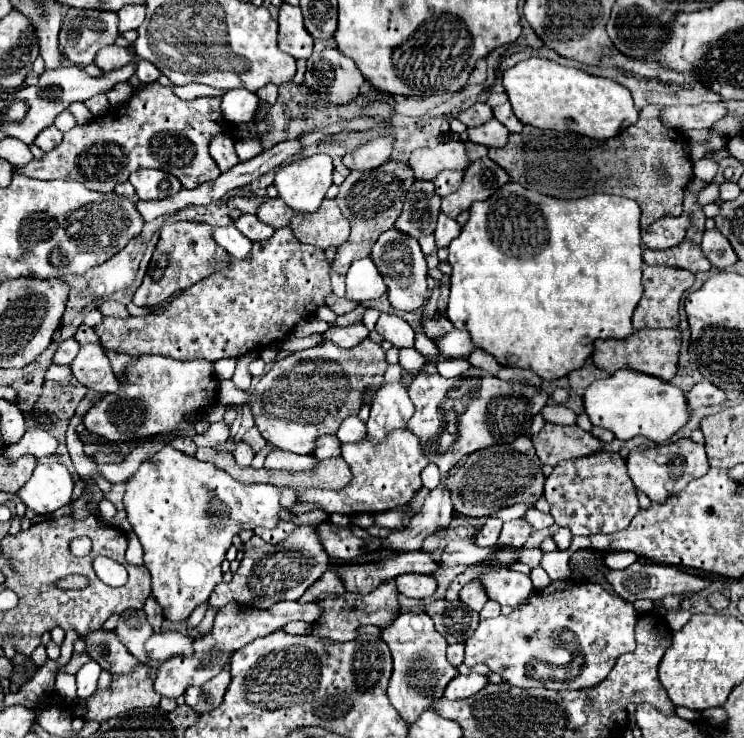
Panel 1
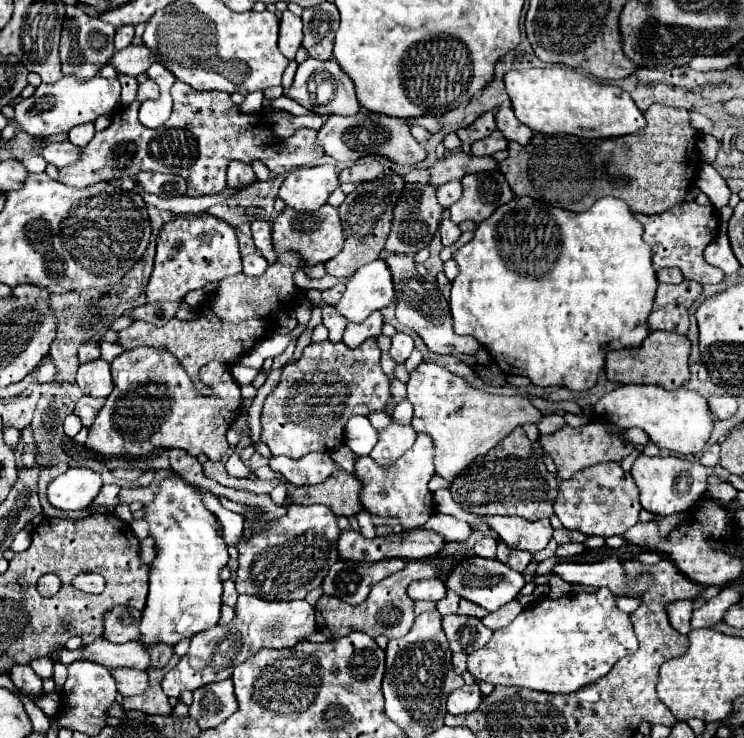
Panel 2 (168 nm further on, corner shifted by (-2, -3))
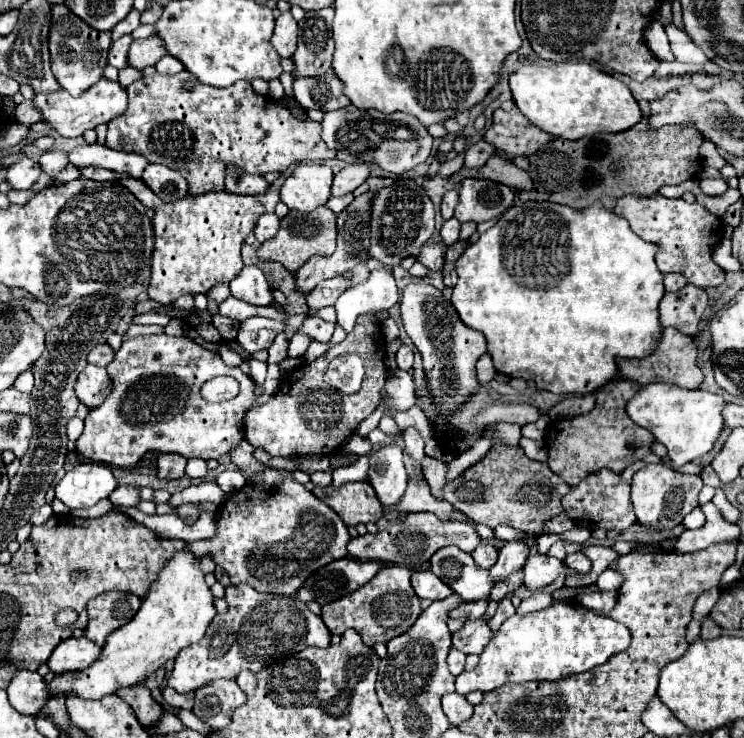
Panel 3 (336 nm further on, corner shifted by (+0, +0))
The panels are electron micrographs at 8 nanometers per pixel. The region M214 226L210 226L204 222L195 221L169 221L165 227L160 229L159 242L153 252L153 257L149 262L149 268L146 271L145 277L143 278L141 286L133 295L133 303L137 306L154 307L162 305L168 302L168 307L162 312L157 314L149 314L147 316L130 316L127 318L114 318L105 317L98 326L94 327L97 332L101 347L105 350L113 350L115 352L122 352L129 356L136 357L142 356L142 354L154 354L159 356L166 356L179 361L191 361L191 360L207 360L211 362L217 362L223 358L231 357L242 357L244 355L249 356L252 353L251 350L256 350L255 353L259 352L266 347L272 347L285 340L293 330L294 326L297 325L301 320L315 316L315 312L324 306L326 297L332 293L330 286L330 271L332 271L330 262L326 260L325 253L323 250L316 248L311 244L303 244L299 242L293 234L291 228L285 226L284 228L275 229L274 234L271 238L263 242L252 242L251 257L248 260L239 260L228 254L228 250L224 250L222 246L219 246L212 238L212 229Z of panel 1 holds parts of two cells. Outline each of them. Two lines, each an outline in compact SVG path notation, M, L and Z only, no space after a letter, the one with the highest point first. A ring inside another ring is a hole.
M169 221L161 228L159 242L149 262L147 274L133 295L133 303L142 307L162 305L168 302L168 298L178 295L196 282L229 268L230 254L212 238L213 228L207 223L195 221Z
M285 226L284 228L275 229L271 238L268 238L263 242L252 242L251 257L249 257L248 260L239 260L238 258L230 256L229 268L215 272L214 274L211 274L211 276L207 276L204 280L196 282L190 288L186 288L185 291L181 291L178 295L168 298L168 307L162 313L151 313L147 316L129 315L127 318L105 317L98 326L94 327L94 330L99 336L100 344L103 349L122 352L123 354L128 354L132 357L142 356L142 354L157 354L179 361L203 359L215 363L223 358L242 357L244 355L249 356L252 354L249 353L251 350L256 350L255 353L257 353L259 350L266 347L272 347L272 345L281 343L285 338L292 334L291 331L297 323L305 318L315 316L315 312L321 306L324 306L327 295L332 293L330 286L330 271L332 271L332 268L330 262L326 260L324 251L311 244L299 242L299 240L295 238L291 228Z

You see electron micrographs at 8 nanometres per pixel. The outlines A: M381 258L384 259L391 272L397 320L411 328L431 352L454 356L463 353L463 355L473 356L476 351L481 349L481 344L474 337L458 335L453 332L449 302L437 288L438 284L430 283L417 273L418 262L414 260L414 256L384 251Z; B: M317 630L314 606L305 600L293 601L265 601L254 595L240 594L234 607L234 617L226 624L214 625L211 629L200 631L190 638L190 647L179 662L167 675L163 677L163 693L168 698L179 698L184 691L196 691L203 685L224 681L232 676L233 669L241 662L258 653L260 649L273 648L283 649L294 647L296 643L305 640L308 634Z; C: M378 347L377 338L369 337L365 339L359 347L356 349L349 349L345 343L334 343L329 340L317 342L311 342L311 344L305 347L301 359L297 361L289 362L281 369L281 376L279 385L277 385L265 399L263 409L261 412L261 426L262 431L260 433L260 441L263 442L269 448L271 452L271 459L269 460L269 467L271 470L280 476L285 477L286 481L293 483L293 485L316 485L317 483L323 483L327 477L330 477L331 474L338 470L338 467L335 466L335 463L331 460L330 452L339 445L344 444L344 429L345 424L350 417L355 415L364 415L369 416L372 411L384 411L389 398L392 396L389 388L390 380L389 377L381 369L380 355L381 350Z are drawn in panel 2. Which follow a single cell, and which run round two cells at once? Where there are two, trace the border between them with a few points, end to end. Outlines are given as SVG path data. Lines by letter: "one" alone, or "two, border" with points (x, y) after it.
A: one
B: one
C: two, border (329, 452), (314, 451), (298, 458), (282, 454), (273, 456)

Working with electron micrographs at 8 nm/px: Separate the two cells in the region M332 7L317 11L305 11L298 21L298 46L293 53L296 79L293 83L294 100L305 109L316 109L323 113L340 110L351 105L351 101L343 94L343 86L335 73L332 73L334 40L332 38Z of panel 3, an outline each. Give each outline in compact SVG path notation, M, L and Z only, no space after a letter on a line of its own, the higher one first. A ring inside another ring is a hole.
M332 7L305 11L298 21L298 46L292 57L296 77L322 78L332 71L334 14Z
M332 72L322 78L296 77L293 90L294 100L305 109L326 113L351 105L349 98L343 94L341 81Z

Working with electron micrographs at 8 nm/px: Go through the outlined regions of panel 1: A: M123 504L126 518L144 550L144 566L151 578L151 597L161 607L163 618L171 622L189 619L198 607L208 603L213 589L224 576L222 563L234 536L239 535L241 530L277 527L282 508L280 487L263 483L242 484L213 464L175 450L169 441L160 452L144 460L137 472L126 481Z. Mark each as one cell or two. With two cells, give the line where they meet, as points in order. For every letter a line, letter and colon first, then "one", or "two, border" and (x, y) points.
A: one

